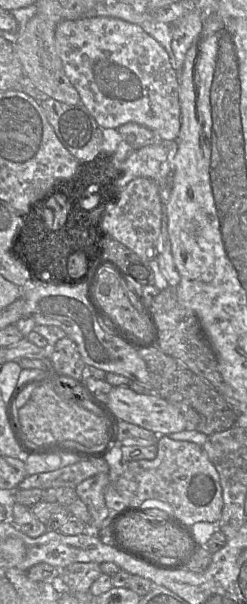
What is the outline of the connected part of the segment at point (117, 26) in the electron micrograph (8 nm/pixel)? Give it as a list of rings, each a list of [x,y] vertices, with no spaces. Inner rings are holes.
[[[94,16],[82,17],[73,20],[64,20],[58,23],[55,29],[55,46],[59,55],[65,74],[78,91],[81,103],[87,108],[89,113],[101,128],[119,128],[128,122],[135,122],[150,128],[164,142],[176,142],[181,127],[181,107],[179,101],[179,72],[175,70],[170,62],[168,53],[164,47],[140,25],[134,24],[119,18]]]

